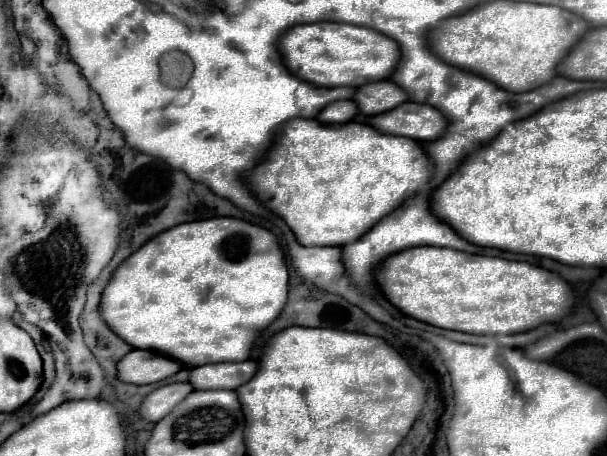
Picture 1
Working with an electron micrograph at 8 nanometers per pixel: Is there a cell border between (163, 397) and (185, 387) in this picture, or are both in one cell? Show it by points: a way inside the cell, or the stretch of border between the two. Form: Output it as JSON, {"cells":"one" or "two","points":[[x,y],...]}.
{"cells":"one","points":[[169,399]]}

